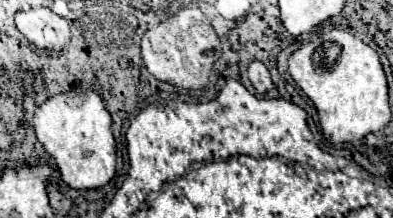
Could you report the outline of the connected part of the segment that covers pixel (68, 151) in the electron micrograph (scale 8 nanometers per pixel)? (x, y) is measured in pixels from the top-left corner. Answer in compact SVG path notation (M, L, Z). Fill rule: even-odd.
M70 91L70 93L60 93L60 95L50 97L34 113L34 131L36 131L38 143L52 157L52 163L56 163L60 179L68 187L78 189L78 191L98 189L98 187L104 187L114 177L114 173L116 173L116 141L112 135L112 119L98 93L94 93L94 91L72 93Z

